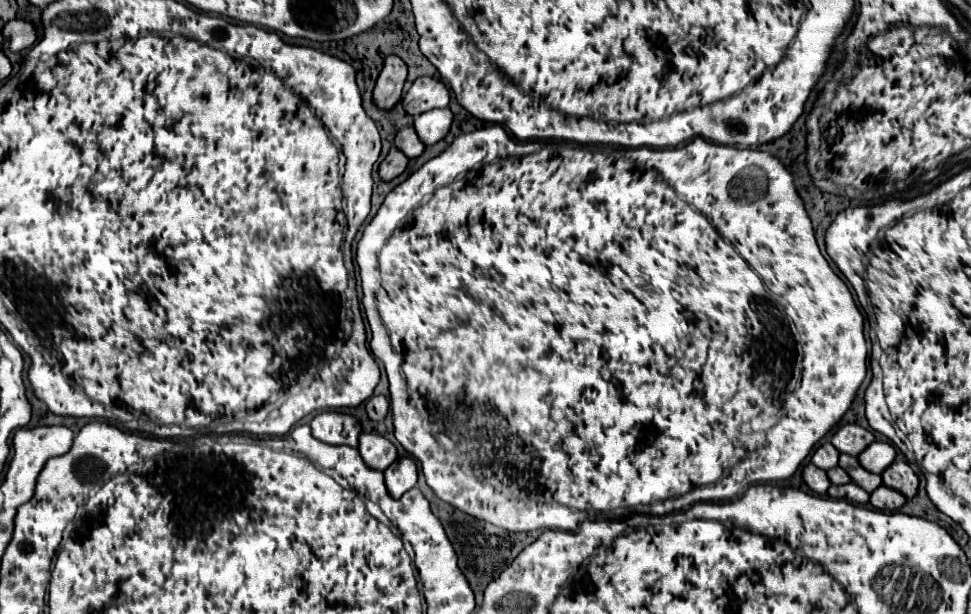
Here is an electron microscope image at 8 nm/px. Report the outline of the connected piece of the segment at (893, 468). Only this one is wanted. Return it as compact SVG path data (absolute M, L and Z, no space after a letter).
M902 458L892 462L880 476L882 476L884 486L898 490L906 498L912 498L918 490L918 476L914 474L914 470Z

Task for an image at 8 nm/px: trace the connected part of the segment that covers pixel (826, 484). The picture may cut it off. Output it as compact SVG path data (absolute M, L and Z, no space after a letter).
M806 464L806 468L802 470L802 480L808 484L810 490L814 490L818 494L826 494L826 490L830 488L830 480L828 480L826 472L816 468L814 464Z

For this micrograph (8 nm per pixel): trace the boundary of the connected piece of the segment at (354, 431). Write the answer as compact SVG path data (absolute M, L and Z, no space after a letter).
M322 412L312 422L312 436L324 444L334 446L352 446L356 448L358 436L360 436L360 424L350 414L340 412Z

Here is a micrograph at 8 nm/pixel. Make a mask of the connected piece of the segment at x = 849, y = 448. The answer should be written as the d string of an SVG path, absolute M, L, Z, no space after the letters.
M842 424L830 438L832 446L838 452L858 456L868 444L874 442L874 436L870 430L858 426L858 424Z

